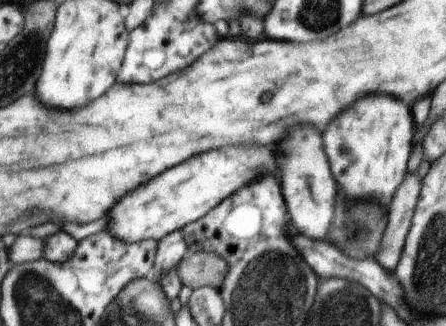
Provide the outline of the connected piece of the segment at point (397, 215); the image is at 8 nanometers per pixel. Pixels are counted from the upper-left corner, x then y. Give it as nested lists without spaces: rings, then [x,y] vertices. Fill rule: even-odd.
[[[407,173],[407,179],[399,183],[399,191],[395,199],[391,199],[391,227],[387,227],[387,251],[383,251],[383,259],[375,259],[383,269],[393,271],[399,253],[406,239],[410,227],[410,219],[414,215],[421,181],[417,173]]]

